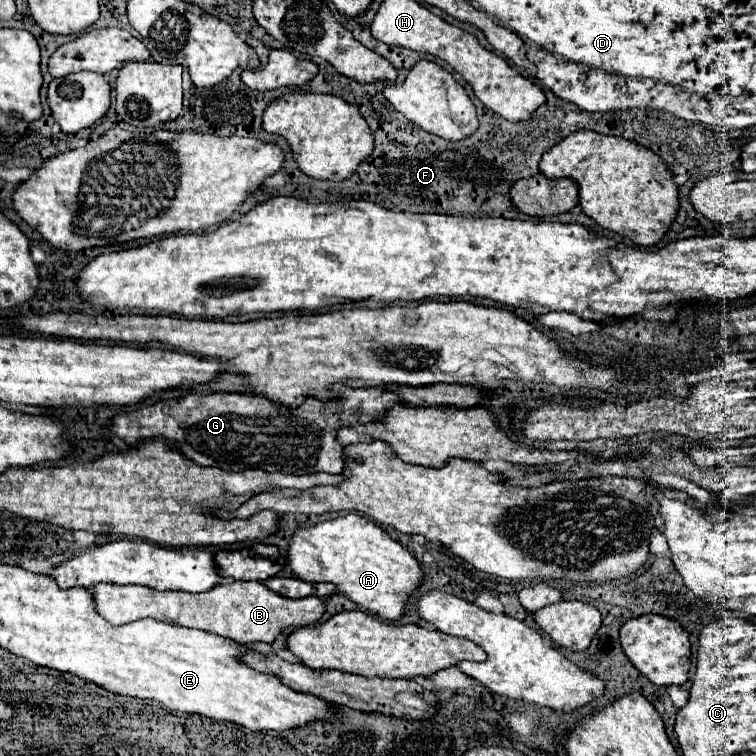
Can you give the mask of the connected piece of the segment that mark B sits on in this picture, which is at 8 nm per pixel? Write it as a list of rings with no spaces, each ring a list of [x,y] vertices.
[[[222,582],[208,592],[190,594],[190,592],[156,592],[142,586],[112,586],[100,584],[92,588],[96,610],[102,618],[108,618],[110,624],[122,626],[142,618],[154,618],[160,622],[170,622],[186,628],[200,628],[212,634],[232,638],[240,644],[266,642],[272,644],[284,628],[302,628],[316,624],[326,612],[326,604],[318,596],[308,596],[300,600],[284,598],[272,592],[260,582]]]

